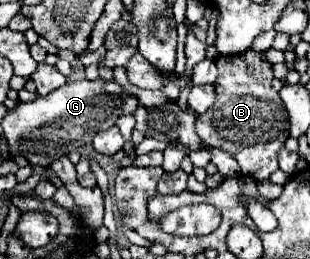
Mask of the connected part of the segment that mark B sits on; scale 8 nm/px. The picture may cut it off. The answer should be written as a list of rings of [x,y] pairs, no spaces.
[[[244,52],[234,56],[216,56],[216,104],[196,120],[196,132],[210,148],[220,148],[232,154],[244,176],[254,180],[268,180],[278,170],[278,150],[290,136],[290,124],[278,92],[270,88],[270,64],[262,60],[262,52]]]

